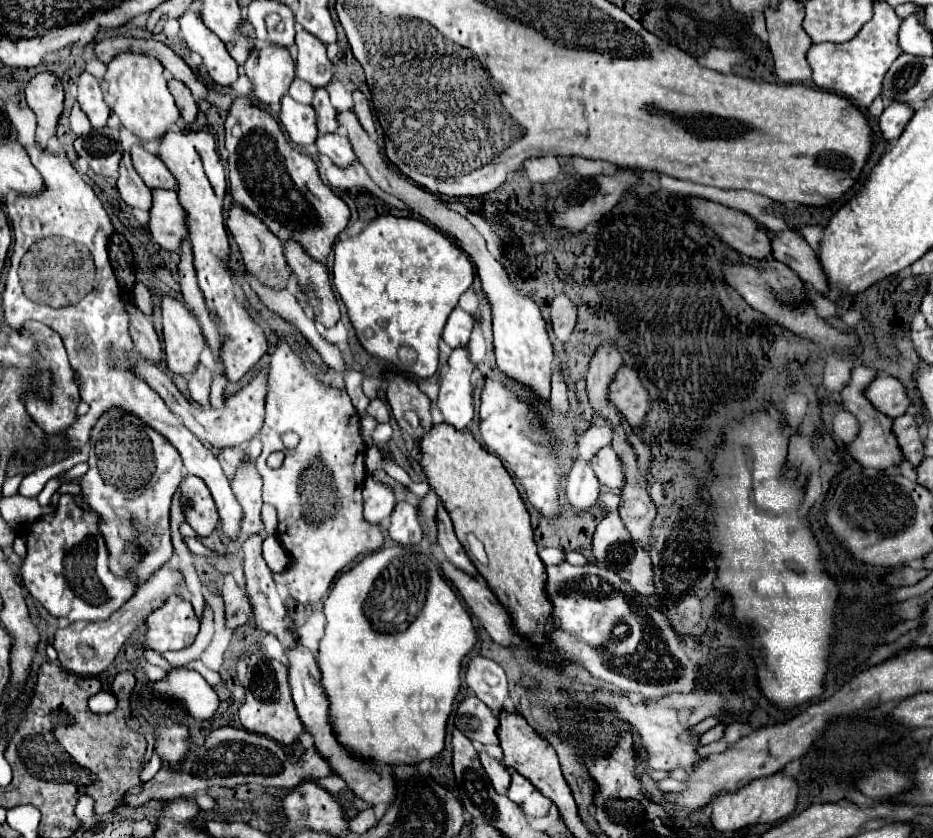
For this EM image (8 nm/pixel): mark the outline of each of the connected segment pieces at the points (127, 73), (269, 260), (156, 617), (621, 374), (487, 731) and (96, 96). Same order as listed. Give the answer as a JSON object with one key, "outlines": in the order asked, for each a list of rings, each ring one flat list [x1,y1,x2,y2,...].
{"outlines":[[[122,52,108,64,104,80,108,82,108,92,116,96,112,110,118,114,122,126,126,126,140,140,158,140,162,134,166,134,168,126,180,118,174,98,168,92,164,66,160,60,136,52]],[[232,204,230,208,230,216,228,216,228,230,234,236,240,254,244,258,244,266,248,270,248,274,252,278,256,278,260,284,274,288,274,290,284,290,288,286,288,276,290,272,286,270,286,260,284,260,284,252,282,252,282,242,278,242,278,238,274,238,274,234,270,234,270,230,266,230,266,226,262,226,262,222,258,222,258,218,254,218,252,214,246,214,240,210,242,206]],[[170,596,160,608,146,618,146,632,138,644,146,644,158,652,188,648,200,622,192,610,192,604,180,596]],[[622,366,616,374,616,380,610,384,610,402,640,434,650,400,644,386,638,382,638,374,634,374,634,370,630,370,628,366]],[[474,696,466,698,456,710,456,728,472,742,498,746,498,726,500,722,492,710,488,706,482,706,482,702,478,702]],[[84,72,78,78,78,104,84,110,84,114,88,116,88,120,92,122,92,128,106,126,106,120,110,116,110,108,104,102,102,88,100,88,98,80,88,72]]]}

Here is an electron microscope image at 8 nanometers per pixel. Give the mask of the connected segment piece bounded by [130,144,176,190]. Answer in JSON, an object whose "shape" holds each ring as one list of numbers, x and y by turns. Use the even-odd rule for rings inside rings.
{"shape":[[138,144,132,146,130,154,132,154,132,162,134,162,136,172,140,174,140,178,144,180,144,184,148,188,176,190,176,178,170,174,170,170,166,168,166,164,158,156,146,152]]}

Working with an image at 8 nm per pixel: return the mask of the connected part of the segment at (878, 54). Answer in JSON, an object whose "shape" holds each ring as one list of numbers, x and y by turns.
{"shape":[[878,2,874,18,858,32,852,42,846,44,818,44,814,54,808,54,812,68,812,80,818,88,852,98,858,106,870,106,872,100,882,92,882,80,892,62,902,54,898,44,898,28,902,18,886,2]]}

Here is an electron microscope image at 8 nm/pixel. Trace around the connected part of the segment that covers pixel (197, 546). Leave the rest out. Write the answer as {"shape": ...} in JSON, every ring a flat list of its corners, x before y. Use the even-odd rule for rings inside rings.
{"shape":[[184,536,184,544,188,546,188,550,192,554,198,554,198,556,212,556,212,552,208,548,204,548,196,538,190,538,190,536]]}

